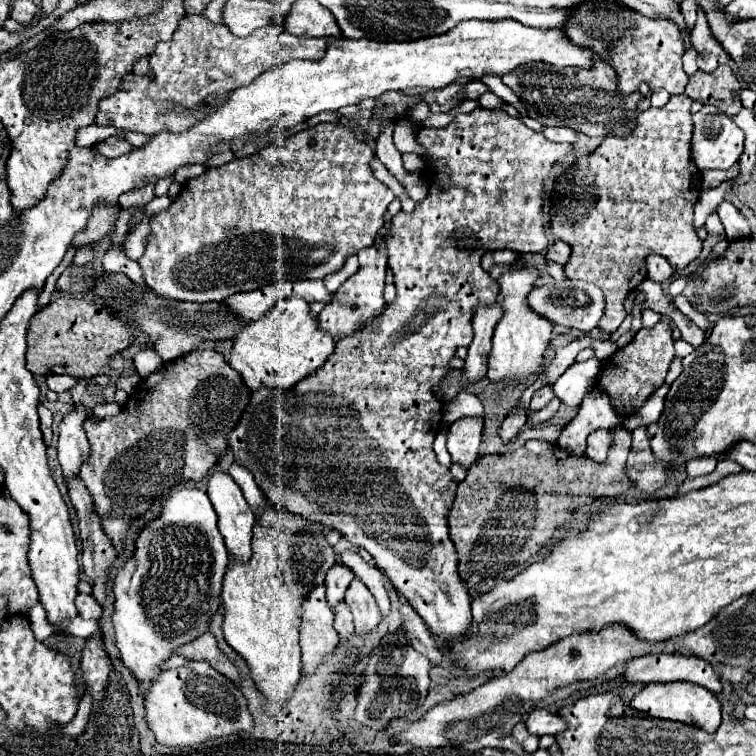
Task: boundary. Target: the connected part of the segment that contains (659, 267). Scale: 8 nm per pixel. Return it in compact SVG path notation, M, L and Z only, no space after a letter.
M650 255L646 258L648 264L648 278L662 284L674 276L674 270L670 268L670 262L660 255Z

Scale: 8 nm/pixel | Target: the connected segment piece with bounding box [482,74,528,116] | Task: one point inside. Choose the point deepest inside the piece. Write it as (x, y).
(493, 82)

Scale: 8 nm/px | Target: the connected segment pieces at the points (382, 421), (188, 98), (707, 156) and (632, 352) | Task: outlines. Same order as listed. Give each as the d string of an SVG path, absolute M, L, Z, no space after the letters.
M476 108L470 114L458 114L458 118L454 118L446 128L420 126L416 132L416 142L420 146L424 146L428 152L426 168L422 168L422 176L428 182L428 194L422 202L416 204L412 214L398 212L394 216L394 228L390 230L390 234L384 240L386 252L388 252L388 266L394 272L394 286L396 286L394 302L390 302L380 316L376 316L368 324L364 324L364 328L358 330L354 336L340 338L336 342L336 350L330 356L330 360L322 368L318 368L318 372L308 376L308 380L302 380L300 384L296 384L290 390L278 390L278 388L266 390L264 388L264 390L258 390L256 394L252 394L248 408L246 408L244 416L240 418L240 424L236 424L236 428L228 434L228 444L234 452L236 462L246 466L254 474L256 484L262 488L262 492L268 496L268 500L272 500L276 504L276 508L288 510L294 514L302 514L308 520L314 520L314 522L320 522L332 530L338 530L352 544L366 548L370 552L370 556L376 560L378 568L390 578L398 596L404 598L418 612L418 616L428 624L428 630L434 636L438 636L444 644L456 644L456 642L464 640L464 636L474 620L470 614L468 590L464 588L464 584L458 578L458 554L456 554L454 542L448 536L448 526L446 526L446 516L448 516L450 504L454 500L458 480L452 478L450 468L442 466L436 460L436 454L432 448L434 436L440 430L440 422L444 416L444 404L436 398L432 388L438 386L452 372L450 360L456 356L456 348L470 346L470 342L472 342L472 324L470 324L472 310L478 304L492 304L498 296L498 290L500 290L498 280L484 278L480 258L488 250L496 250L496 248L516 250L518 254L528 254L528 252L536 254L536 252L546 250L548 222L542 214L544 202L546 202L544 200L546 198L544 196L544 178L550 174L550 170L558 162L562 162L564 158L574 154L574 146L550 142L544 134L530 130L528 126L524 126L524 122L508 116L504 110L486 110L486 108Z
M184 16L172 40L160 42L150 56L150 74L138 76L128 72L120 88L100 100L96 126L114 126L118 130L156 134L162 130L184 132L196 124L196 116L174 114L172 104L200 108L208 94L226 96L230 90L250 84L268 68L288 60L318 60L324 56L328 38L298 38L276 26L258 28L252 36L238 38L224 24L214 24L204 16Z
M704 104L698 114L694 114L694 136L692 136L692 158L700 170L708 168L730 168L734 162L738 162L740 154L744 150L744 132L738 128L724 112L716 110L710 104Z
M658 322L650 330L640 330L630 344L620 348L610 358L602 360L596 384L602 386L602 390L606 390L612 396L614 408L622 416L634 414L654 394L654 390L658 390L664 384L668 366L674 358L674 350L672 350L672 334L662 334L662 328L666 328L666 324Z

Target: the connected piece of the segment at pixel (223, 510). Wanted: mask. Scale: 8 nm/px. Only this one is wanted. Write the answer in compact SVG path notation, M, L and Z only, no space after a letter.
M218 470L208 478L208 496L212 500L216 514L218 514L218 530L224 536L224 542L226 542L230 556L238 558L238 560L248 560L250 552L252 552L250 540L252 540L252 528L254 528L256 516L254 516L252 508L248 506L240 486L234 482L234 478L228 472Z

